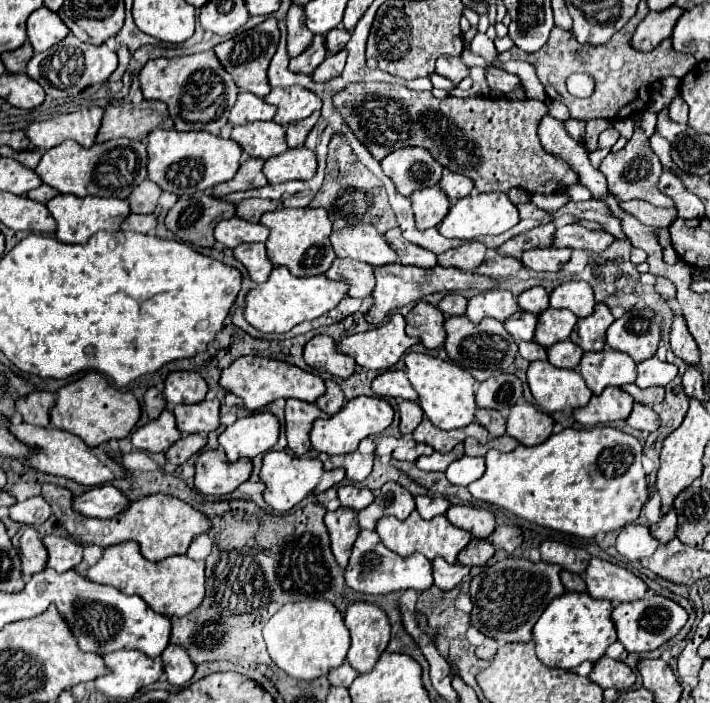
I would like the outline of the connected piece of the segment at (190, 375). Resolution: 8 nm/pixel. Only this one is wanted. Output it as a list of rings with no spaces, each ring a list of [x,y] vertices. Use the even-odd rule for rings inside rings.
[[[170,372],[164,380],[164,400],[168,406],[176,404],[198,404],[204,400],[208,386],[196,372]]]

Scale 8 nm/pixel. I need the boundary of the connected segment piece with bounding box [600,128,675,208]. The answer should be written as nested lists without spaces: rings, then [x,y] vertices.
[[[638,128],[634,132],[634,136],[628,140],[628,144],[618,150],[618,152],[610,152],[602,166],[600,166],[600,172],[606,176],[608,180],[608,190],[610,194],[614,194],[620,202],[622,200],[632,200],[632,198],[640,198],[640,200],[646,200],[654,206],[662,206],[662,208],[675,208],[675,203],[672,202],[672,198],[660,194],[656,182],[660,180],[660,172],[662,172],[662,164],[658,160],[658,156],[654,154],[654,150],[650,148],[650,142],[648,138],[644,136],[644,132]]]

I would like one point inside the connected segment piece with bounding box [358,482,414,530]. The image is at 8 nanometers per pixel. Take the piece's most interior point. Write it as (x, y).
(394, 500)

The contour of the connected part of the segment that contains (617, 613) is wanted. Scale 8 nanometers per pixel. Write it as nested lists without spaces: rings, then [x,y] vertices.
[[[648,594],[642,600],[618,604],[612,612],[612,620],[618,630],[618,640],[624,648],[660,648],[662,644],[670,642],[688,622],[688,612],[676,604],[674,600],[658,594]]]

